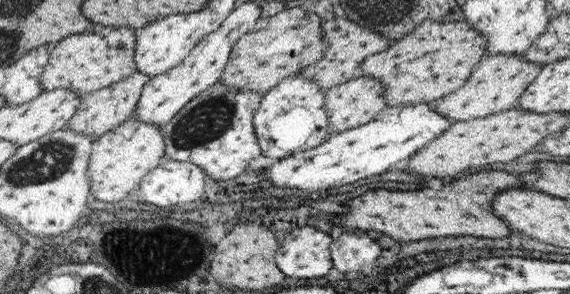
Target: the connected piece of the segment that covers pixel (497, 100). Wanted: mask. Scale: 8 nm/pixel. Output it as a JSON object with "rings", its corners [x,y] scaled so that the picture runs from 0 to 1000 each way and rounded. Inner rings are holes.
{"rings":[[[904,180],[896,194],[886,194],[886,187],[858,194],[858,201],[837,214],[837,228],[826,248],[826,269],[819,269],[805,310],[770,337],[767,357],[760,364],[760,378],[767,378],[774,398],[788,405],[791,418],[802,418],[802,412],[854,398],[854,391],[900,371],[907,361],[918,310],[942,269],[949,231],[942,218],[921,211],[911,180]]]}

